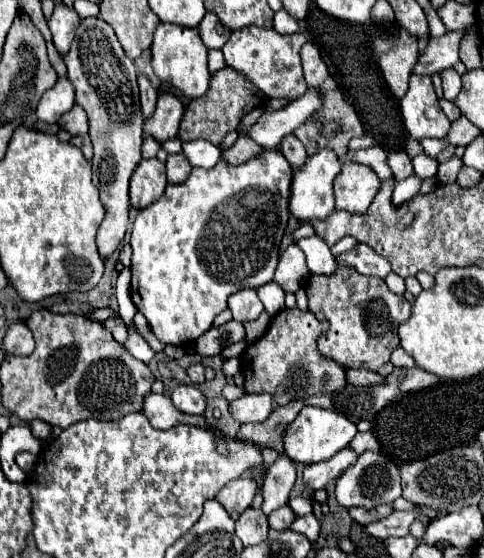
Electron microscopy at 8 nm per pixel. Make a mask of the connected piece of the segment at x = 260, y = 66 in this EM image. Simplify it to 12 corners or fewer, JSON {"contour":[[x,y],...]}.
{"contour":[[250,25],[222,47],[226,67],[268,99],[308,89],[300,67],[304,31]]}

